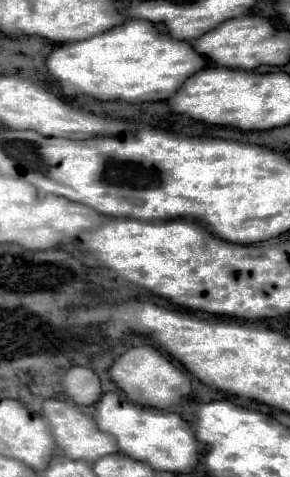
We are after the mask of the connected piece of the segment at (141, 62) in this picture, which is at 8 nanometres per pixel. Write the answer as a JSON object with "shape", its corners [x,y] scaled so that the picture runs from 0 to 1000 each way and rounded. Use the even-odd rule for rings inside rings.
{"shape":[[[431,42],[307,84],[197,96],[155,134],[169,155],[203,168],[224,205],[314,201],[348,214],[541,214],[597,201],[666,151],[714,138],[714,126],[652,88],[583,80],[507,42]]]}

